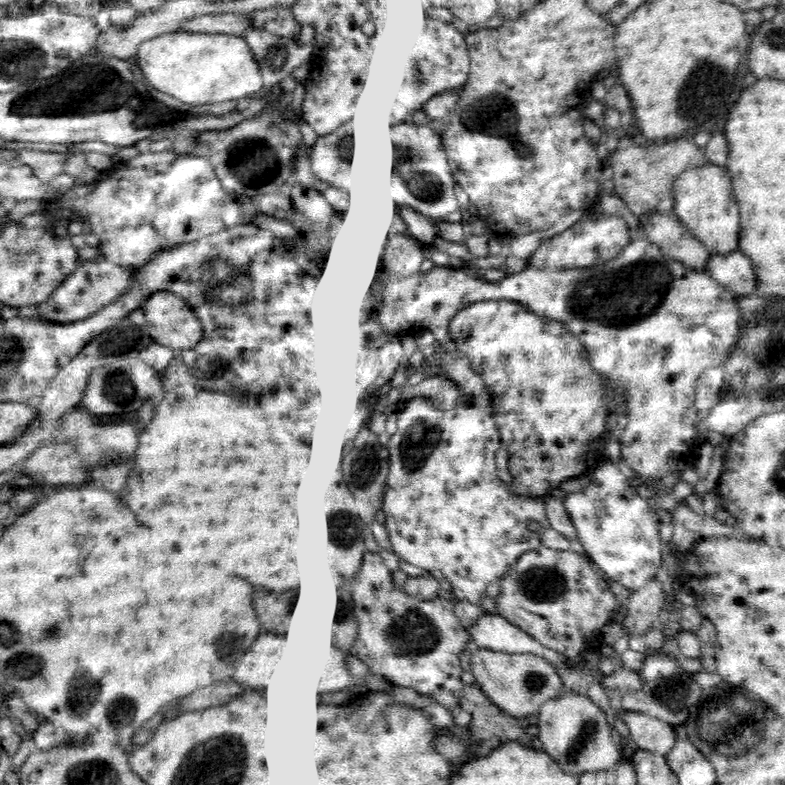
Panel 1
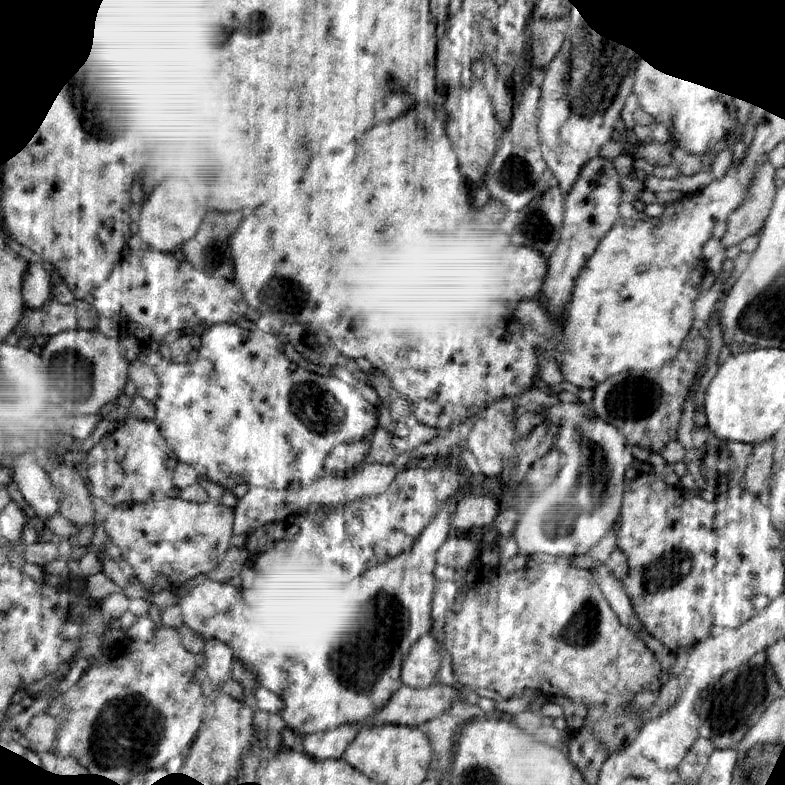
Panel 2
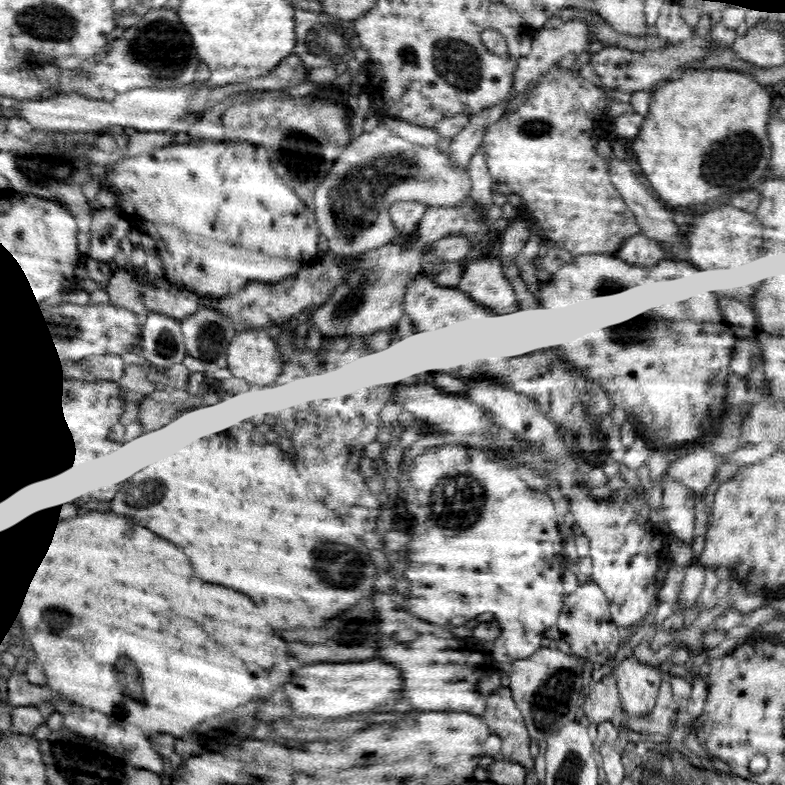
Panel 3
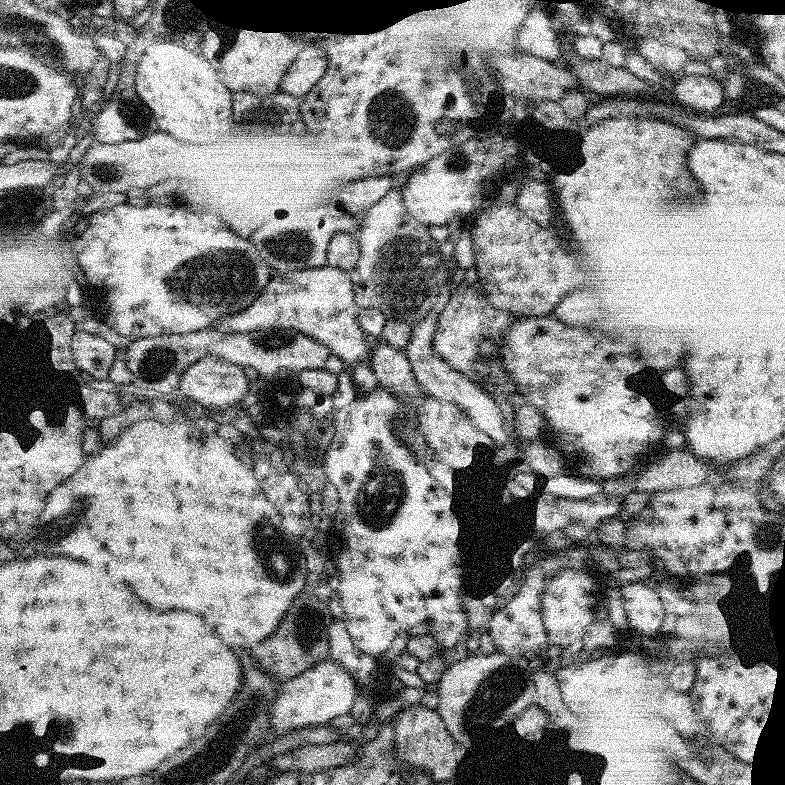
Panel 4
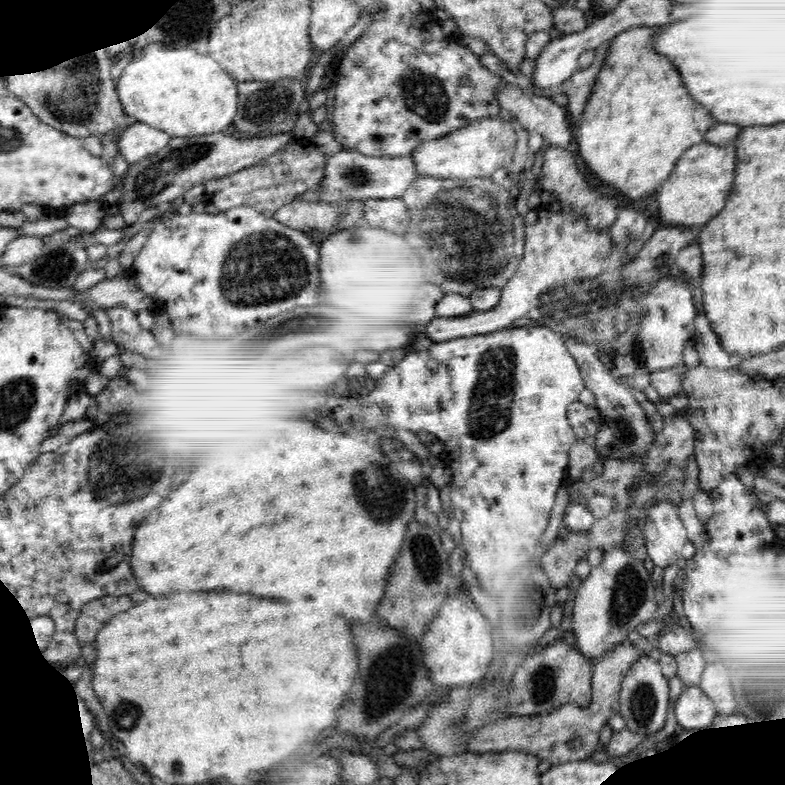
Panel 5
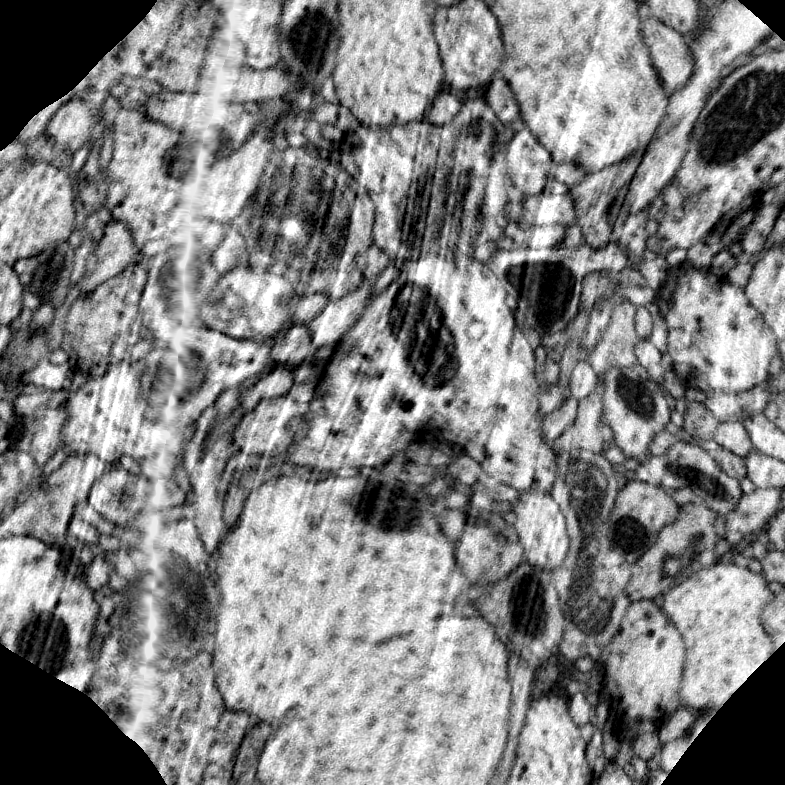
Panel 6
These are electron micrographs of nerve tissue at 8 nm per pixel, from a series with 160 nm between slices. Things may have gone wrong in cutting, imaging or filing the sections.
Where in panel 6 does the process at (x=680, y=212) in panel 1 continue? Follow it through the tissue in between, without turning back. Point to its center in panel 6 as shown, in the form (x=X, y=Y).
(x=468, y=36)

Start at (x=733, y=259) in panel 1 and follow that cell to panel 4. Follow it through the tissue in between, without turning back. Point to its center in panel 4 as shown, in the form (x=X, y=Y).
(x=661, y=349)

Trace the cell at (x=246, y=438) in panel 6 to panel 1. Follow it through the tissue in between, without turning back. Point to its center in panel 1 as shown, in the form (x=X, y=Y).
(x=170, y=320)

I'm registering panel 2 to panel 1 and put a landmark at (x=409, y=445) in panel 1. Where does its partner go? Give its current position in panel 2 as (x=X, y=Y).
(x=321, y=403)

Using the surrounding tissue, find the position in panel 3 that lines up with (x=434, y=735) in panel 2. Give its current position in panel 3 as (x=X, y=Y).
(x=692, y=210)

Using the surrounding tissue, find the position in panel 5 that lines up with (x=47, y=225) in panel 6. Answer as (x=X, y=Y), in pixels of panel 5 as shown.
(x=283, y=73)

